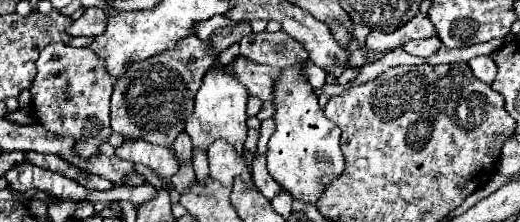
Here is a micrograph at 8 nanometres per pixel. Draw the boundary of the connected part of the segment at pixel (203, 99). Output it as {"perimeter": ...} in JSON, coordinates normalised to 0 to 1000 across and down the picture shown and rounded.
{"perimeter":[[[406,306],[394,333],[390,378],[375,432],[375,505],[360,541],[360,568],[356,568],[356,595],[363,604],[371,658],[383,676],[398,676],[406,640],[425,622],[425,631],[444,640],[452,658],[452,676],[460,676],[467,694],[467,640],[475,613],[475,568],[471,568],[475,441],[479,441],[475,405],[448,342],[437,342],[421,306],[413,306],[413,315]]]}

